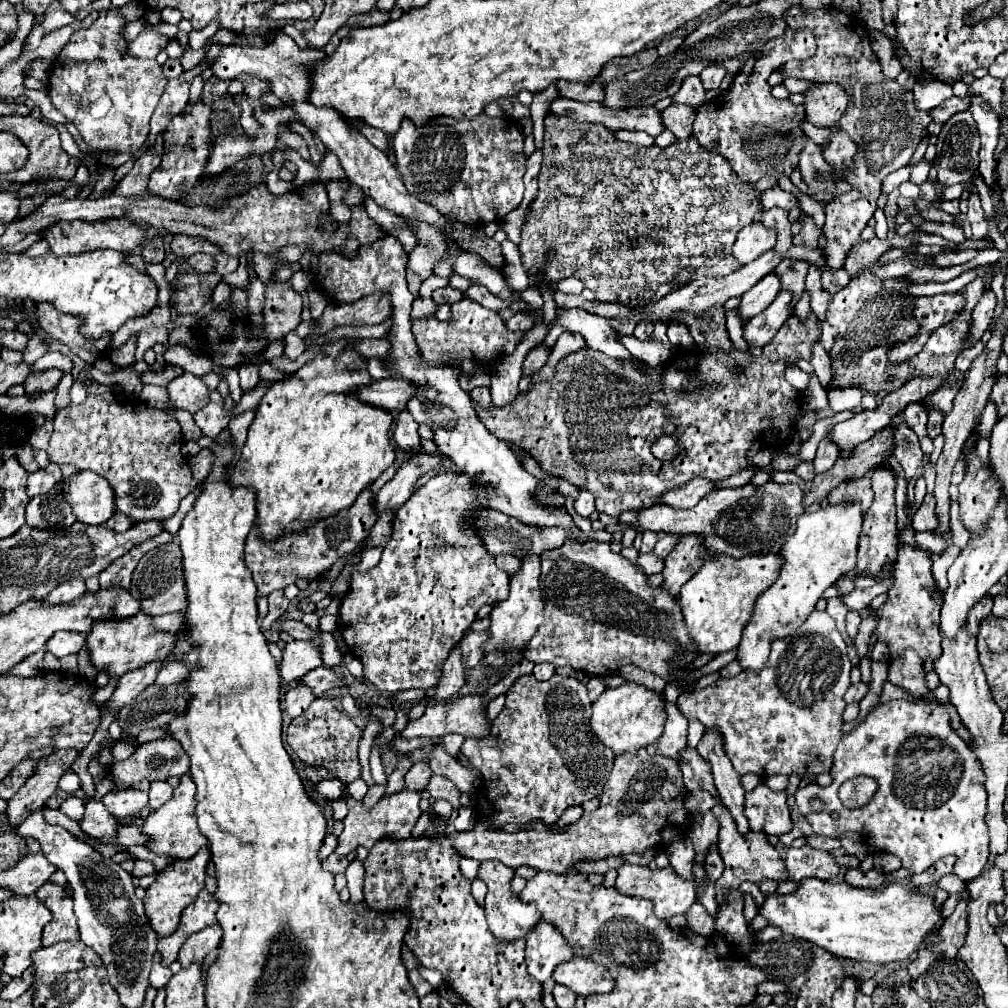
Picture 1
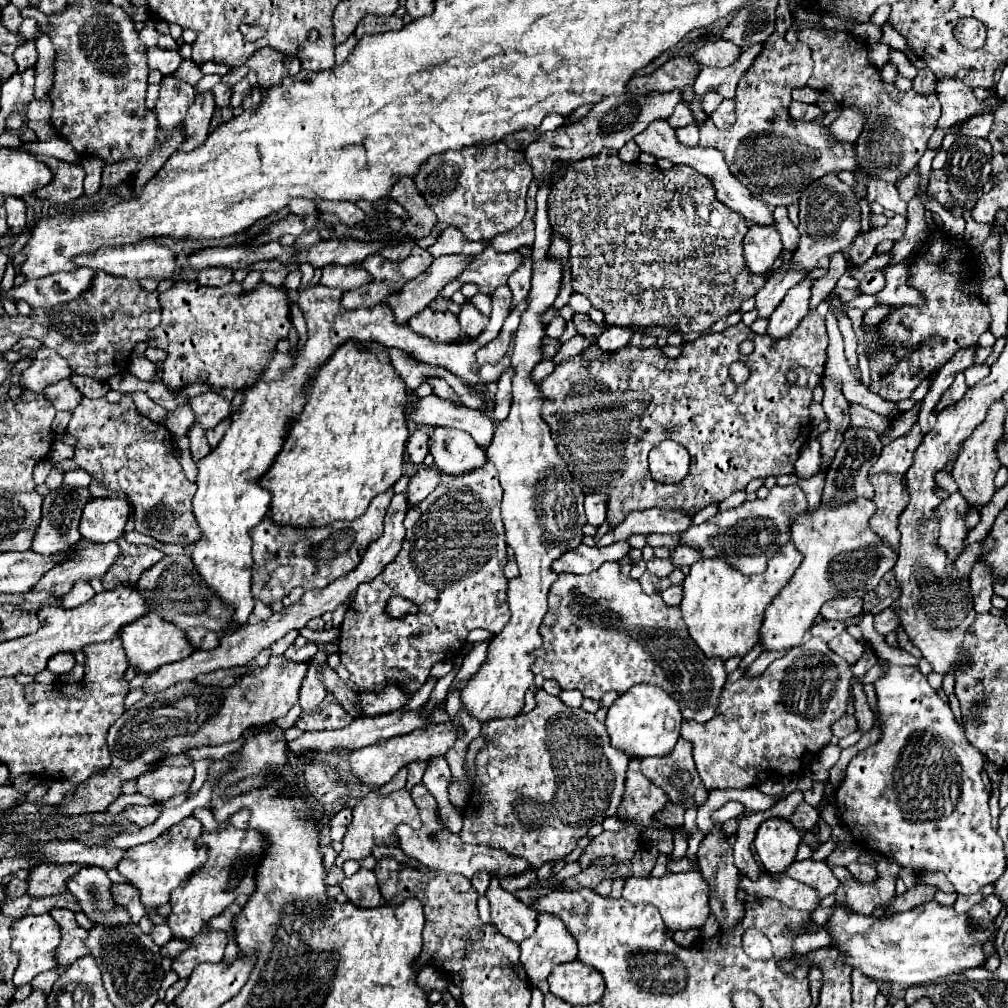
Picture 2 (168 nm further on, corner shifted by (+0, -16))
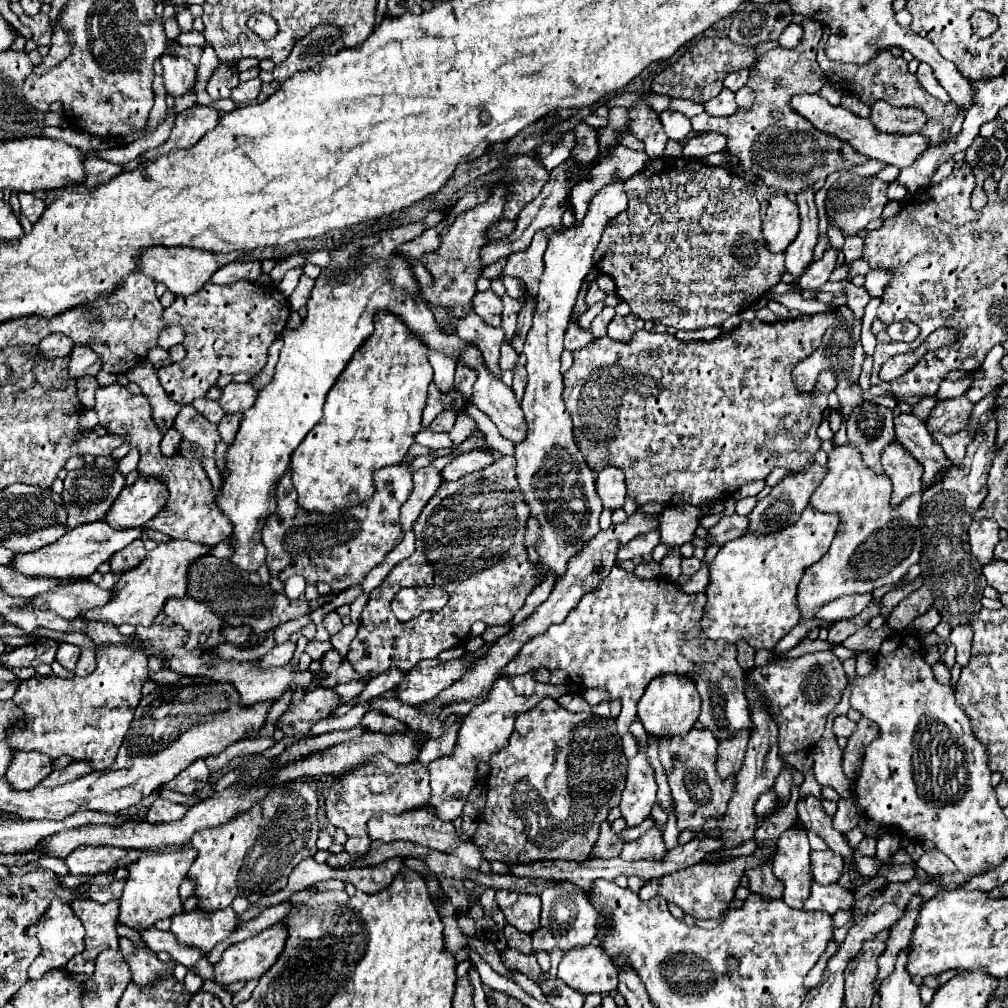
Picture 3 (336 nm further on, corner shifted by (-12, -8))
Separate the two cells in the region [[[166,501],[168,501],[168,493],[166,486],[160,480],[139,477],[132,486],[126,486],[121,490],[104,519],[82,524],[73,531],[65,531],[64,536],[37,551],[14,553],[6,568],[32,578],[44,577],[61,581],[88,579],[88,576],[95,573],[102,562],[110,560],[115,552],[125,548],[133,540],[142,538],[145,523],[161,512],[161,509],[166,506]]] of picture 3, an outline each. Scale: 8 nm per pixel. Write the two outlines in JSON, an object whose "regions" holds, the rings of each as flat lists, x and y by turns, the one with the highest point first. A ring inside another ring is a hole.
{"regions":[[[139,477,132,486,126,486,104,519,113,529,144,527,161,509,166,506,168,493,160,480]],[[105,519,96,520,90,524,82,524,73,531,65,531,64,536,37,551,14,553,6,568,32,578,44,577,61,581,76,578,88,579,88,576,95,573,102,562,110,560,115,552,125,548,133,540,142,538,143,530,145,530,144,527,113,529]]]}

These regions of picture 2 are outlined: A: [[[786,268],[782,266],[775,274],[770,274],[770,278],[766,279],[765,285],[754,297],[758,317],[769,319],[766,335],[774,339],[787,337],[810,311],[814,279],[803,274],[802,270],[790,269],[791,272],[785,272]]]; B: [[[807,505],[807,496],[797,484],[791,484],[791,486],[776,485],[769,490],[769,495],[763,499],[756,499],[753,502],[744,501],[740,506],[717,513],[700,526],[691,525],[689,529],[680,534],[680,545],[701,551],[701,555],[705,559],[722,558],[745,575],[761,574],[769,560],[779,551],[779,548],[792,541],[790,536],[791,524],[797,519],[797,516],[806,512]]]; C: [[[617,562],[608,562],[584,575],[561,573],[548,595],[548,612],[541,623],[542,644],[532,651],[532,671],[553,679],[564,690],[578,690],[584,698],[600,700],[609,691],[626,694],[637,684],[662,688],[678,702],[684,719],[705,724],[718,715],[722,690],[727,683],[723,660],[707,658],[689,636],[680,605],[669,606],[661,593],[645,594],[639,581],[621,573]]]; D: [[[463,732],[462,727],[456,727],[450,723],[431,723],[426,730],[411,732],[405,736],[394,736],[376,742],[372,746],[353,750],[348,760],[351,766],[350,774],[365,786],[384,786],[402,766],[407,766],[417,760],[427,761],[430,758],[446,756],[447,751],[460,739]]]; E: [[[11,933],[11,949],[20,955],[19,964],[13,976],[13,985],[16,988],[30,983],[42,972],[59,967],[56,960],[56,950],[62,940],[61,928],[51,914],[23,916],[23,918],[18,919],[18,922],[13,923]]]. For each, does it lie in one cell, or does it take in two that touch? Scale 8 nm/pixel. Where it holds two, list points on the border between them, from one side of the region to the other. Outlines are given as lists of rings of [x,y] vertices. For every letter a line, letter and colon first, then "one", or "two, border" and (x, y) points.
A: two, border (806, 277), (801, 279), (786, 293), (769, 318)
B: one
C: one
D: one
E: one

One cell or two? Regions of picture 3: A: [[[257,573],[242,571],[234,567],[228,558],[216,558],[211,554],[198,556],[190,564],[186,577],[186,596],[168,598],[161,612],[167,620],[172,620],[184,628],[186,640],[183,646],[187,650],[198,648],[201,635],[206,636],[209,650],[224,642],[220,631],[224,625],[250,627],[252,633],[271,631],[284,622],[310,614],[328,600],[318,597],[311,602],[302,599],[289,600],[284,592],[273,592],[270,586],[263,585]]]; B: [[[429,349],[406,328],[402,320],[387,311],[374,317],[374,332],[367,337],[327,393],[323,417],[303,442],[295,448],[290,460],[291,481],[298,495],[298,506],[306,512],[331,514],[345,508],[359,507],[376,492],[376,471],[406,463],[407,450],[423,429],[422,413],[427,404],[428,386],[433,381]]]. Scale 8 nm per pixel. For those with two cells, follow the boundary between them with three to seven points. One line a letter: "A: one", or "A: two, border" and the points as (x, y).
A: two, border (186, 596), (203, 603), (226, 624)
B: one

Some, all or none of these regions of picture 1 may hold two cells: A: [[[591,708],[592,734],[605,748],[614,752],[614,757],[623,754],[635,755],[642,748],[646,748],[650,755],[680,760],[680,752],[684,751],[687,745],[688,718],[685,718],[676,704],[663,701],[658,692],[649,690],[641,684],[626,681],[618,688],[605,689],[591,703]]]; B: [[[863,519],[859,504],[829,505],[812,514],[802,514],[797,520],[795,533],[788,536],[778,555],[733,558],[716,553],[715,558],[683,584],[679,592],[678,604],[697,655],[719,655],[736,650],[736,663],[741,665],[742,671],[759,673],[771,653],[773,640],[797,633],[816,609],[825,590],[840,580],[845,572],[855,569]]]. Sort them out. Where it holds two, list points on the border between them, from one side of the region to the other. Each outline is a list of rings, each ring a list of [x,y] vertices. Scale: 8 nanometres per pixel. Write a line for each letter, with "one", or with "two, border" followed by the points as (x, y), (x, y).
A: two, border (664, 701), (665, 718), (662, 732), (645, 747)
B: two, border (779, 554), (781, 565), (778, 573), (772, 583), (754, 600), (736, 649)

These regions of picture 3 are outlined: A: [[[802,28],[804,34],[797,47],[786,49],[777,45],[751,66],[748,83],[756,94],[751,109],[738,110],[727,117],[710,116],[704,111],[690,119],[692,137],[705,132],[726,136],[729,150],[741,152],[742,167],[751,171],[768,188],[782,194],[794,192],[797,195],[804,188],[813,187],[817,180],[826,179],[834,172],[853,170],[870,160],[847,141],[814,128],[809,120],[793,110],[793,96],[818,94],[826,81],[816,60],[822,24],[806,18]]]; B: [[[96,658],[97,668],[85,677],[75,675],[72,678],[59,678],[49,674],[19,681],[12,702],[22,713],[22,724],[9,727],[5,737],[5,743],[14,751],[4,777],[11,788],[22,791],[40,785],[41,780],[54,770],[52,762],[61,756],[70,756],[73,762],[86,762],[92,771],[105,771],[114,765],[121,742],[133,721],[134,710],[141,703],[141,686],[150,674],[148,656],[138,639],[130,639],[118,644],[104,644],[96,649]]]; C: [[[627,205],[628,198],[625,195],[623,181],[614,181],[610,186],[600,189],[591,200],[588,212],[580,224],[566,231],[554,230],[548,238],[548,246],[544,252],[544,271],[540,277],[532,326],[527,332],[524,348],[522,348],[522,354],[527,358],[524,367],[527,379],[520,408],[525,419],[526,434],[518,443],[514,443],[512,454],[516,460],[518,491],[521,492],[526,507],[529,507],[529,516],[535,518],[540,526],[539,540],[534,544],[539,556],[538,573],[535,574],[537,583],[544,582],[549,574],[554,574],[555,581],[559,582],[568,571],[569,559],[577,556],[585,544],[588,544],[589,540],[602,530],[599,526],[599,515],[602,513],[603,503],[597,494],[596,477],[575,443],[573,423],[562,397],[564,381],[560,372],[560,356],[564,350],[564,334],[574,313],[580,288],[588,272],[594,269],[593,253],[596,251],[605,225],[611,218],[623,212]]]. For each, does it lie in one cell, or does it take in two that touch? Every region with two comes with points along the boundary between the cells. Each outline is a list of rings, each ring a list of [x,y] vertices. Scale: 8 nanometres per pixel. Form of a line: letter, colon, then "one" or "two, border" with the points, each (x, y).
A: one
B: two, border (13, 750), (34, 750), (44, 754), (52, 761)
C: one

